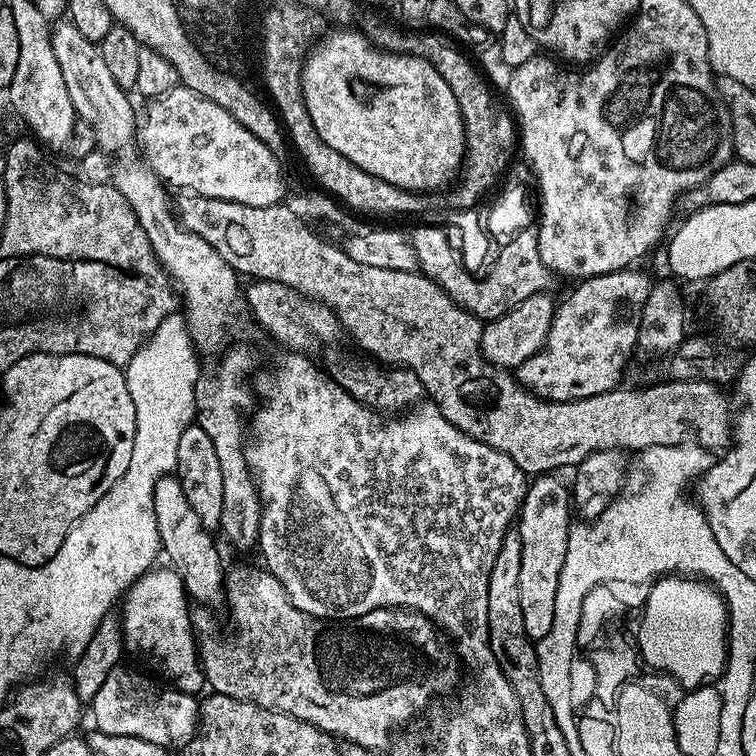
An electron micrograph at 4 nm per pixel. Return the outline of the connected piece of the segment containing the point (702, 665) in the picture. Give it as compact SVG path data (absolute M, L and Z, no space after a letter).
M669 574L659 577L650 593L640 640L649 649L656 640L656 660L670 664L672 671L684 682L695 683L706 680L708 668L716 668L716 660L696 660L696 656L716 656L716 652L708 652L708 640L720 648L720 628L725 625L727 608L716 589L688 576Z

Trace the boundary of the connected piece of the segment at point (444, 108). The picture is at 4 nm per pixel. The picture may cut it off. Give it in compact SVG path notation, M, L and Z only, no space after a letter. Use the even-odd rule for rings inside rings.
M348 26L335 30L329 31L329 36L308 52L304 62L301 98L307 123L318 130L318 138L330 150L338 150L354 166L374 178L383 178L395 188L421 194L447 189L457 179L464 162L464 119L454 90L446 86L446 78L422 54L401 54L378 48L361 31Z

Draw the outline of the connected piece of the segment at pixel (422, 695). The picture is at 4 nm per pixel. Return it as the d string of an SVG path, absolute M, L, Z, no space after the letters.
M236 564L233 568L231 565L224 586L236 632L219 636L216 620L207 607L197 607L191 613L192 627L198 637L200 669L212 692L290 714L341 741L379 750L389 747L392 731L406 723L416 708L426 707L435 696L450 691L460 680L462 664L453 645L431 620L410 608L379 608L352 620L320 620L298 610L272 572L250 564Z

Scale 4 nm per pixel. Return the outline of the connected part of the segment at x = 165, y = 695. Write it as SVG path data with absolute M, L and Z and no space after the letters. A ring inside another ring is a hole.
M124 667L110 670L106 682L102 682L98 694L90 701L95 731L122 738L142 738L142 742L154 742L165 750L171 749L171 744L183 746L191 742L197 735L200 718L197 697L191 692L165 686L147 671Z

